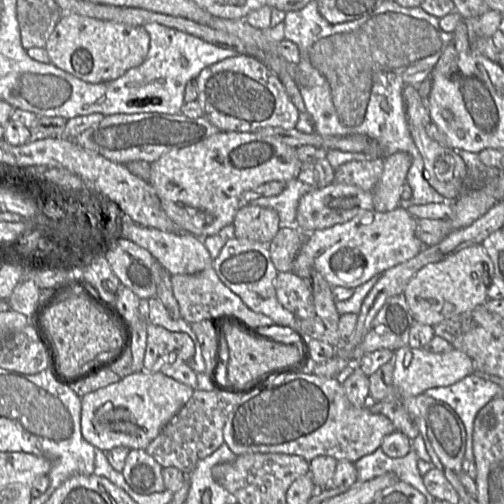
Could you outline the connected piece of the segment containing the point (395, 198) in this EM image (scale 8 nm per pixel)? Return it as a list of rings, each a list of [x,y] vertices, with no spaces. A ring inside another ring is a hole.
[[[397,152],[383,163],[383,172],[373,189],[373,210],[389,212],[401,204],[401,189],[412,163],[412,157],[406,152]]]

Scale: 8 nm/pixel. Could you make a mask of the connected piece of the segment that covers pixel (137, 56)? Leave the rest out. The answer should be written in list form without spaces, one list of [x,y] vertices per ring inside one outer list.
[[[63,13],[44,48],[50,63],[85,82],[95,84],[115,80],[129,69],[141,65],[147,56],[149,43],[149,34],[143,26]]]

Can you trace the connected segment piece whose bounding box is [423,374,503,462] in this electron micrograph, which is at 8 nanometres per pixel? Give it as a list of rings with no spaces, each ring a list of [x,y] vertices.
[[[471,374],[452,385],[430,388],[423,392],[426,396],[447,403],[462,420],[466,428],[466,451],[463,461],[474,462],[472,433],[477,413],[502,391],[503,388],[496,383]]]

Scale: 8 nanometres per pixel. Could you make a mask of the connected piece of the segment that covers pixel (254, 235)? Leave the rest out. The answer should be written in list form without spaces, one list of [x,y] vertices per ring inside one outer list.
[[[242,205],[234,221],[234,237],[269,244],[277,234],[279,215],[271,208]]]

